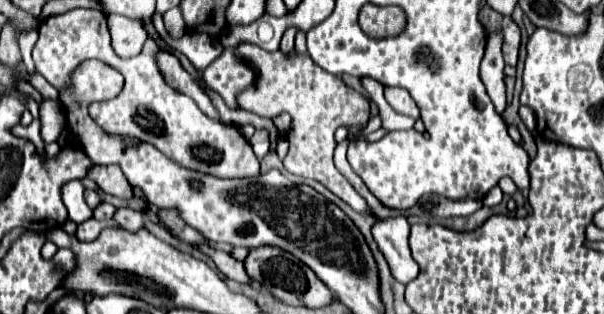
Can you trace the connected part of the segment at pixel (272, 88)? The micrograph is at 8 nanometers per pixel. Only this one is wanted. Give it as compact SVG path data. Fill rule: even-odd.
M242 44L238 48L240 58L248 60L258 78L254 86L238 94L238 106L242 110L254 112L258 116L274 120L280 114L288 113L292 116L292 126L286 134L290 142L290 150L284 158L284 168L290 174L312 178L324 184L330 192L342 198L348 206L352 206L360 214L372 214L366 200L352 188L352 184L336 170L332 162L334 152L334 132L338 126L354 126L364 124L370 118L370 102L360 92L348 88L338 76L324 72L320 66L312 62L307 54L292 54L284 56L282 52L264 52L252 44Z

